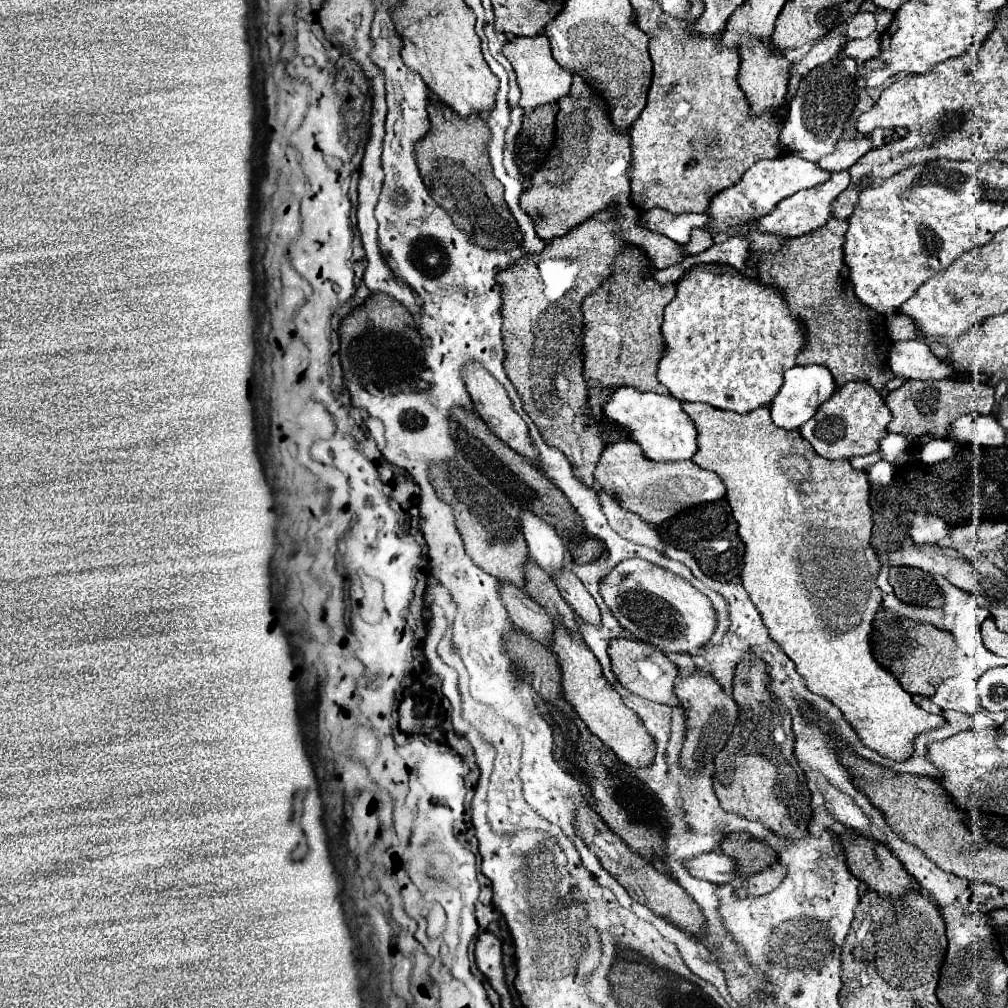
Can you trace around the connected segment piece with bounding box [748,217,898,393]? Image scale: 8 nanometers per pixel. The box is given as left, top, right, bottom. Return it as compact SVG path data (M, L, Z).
M830 217L826 221L826 225L818 227L816 231L812 231L808 235L784 241L782 247L776 251L752 251L748 261L756 267L756 279L762 281L764 285L768 283L768 285L776 287L782 293L782 297L786 299L788 307L792 309L790 315L794 315L794 319L800 319L800 323L804 325L806 341L804 341L804 347L800 349L800 353L796 355L796 365L814 365L814 363L824 365L830 369L838 387L846 385L848 381L862 381L862 383L872 385L878 393L882 393L886 389L888 381L898 377L892 373L892 369L888 365L888 353L890 353L892 341L886 333L886 317L876 313L868 305L860 303L858 297L854 295L854 285L848 281L842 281L842 277L840 277L840 271L844 267L842 243L844 243L846 227L848 227L846 221L838 221L838 219Z

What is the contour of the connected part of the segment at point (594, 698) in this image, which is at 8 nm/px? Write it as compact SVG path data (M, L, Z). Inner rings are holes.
M558 625L556 633L554 633L552 651L556 653L558 663L560 663L564 697L570 701L570 705L574 707L578 717L586 723L586 727L616 753L620 763L634 767L634 769L650 767L650 763L656 755L654 739L646 731L646 727L640 721L640 717L636 715L636 711L632 711L622 701L622 697L610 687L610 683L602 675L602 667L600 667L598 659L592 655L592 651L588 651L588 647L576 635L570 635L562 625Z

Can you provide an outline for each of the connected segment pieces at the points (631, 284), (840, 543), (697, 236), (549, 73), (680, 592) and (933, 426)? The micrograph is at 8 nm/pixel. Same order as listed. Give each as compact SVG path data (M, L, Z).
M626 247L616 255L616 261L612 263L612 273L608 279L602 281L602 285L584 299L582 303L582 313L584 313L584 379L586 379L586 389L588 389L588 413L596 421L600 429L600 439L606 445L618 443L618 441L628 441L630 433L620 427L618 423L612 423L606 419L602 407L612 395L616 387L634 387L640 393L652 391L652 393L666 393L666 387L658 381L658 363L664 357L664 337L662 337L662 319L664 319L664 307L670 303L670 299L676 297L676 283L658 283L654 279L656 267L650 261L650 257L640 249L640 247Z
M682 403L682 409L686 411L686 415L694 421L696 431L698 431L698 451L694 453L692 461L704 469L710 469L714 473L718 473L718 477L722 479L722 483L728 489L728 503L732 507L732 515L738 519L738 535L742 537L744 545L746 545L746 555L744 555L744 569L742 569L742 585L748 591L752 603L756 605L756 609L762 615L764 625L768 627L772 639L786 651L786 655L794 661L796 671L802 675L806 687L816 693L826 697L834 707L838 707L844 715L844 719L854 727L854 731L858 733L860 741L864 747L880 753L882 757L888 757L892 761L906 761L912 757L914 753L914 741L916 737L920 737L926 731L938 729L942 727L946 721L940 715L932 715L928 711L924 711L922 707L918 707L912 697L902 689L902 685L898 683L898 679L894 675L890 675L888 671L884 671L876 659L872 657L870 651L870 643L868 643L868 635L872 631L872 621L876 611L882 605L882 591L876 585L876 577L880 571L880 561L874 553L874 549L870 547L870 531L872 531L872 509L870 509L870 489L868 489L868 479L866 479L866 471L858 471L850 465L848 459L838 459L838 461L830 461L824 459L820 455L816 455L816 451L812 451L812 445L802 439L798 429L786 431L782 427L776 427L772 417L770 417L770 409L768 407L758 407L756 411L750 413L732 413L732 411L720 411L708 403Z
M692 229L692 237L690 241L684 245L684 251L690 253L690 255L696 255L696 253L702 253L706 251L708 247L712 247L714 241L712 241L712 235L706 231L706 229Z
M538 35L538 39L524 39L524 37L514 37L504 45L504 55L508 57L508 61L512 63L516 77L518 77L518 85L522 91L520 97L520 107L524 107L524 111L534 111L538 105L546 105L546 103L556 103L560 97L568 95L570 85L572 85L572 75L568 75L568 71L564 71L552 57L550 53L550 41L546 35Z
M628 559L618 563L600 585L600 595L612 609L620 625L638 641L650 643L668 653L694 653L704 647L716 631L716 611L712 601L668 569Z
M908 379L896 391L890 391L886 405L892 411L892 421L888 423L888 433L900 433L908 439L908 449L920 449L932 439L946 439L950 435L952 423L968 413L992 413L994 407L994 387L982 385L978 381L914 381Z

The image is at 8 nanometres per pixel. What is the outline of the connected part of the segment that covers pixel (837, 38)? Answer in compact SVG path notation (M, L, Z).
M840 29L824 35L820 41L816 41L816 45L806 53L806 57L800 63L792 63L792 73L802 73L804 75L810 69L834 59L842 51L846 41L848 41L848 37Z

